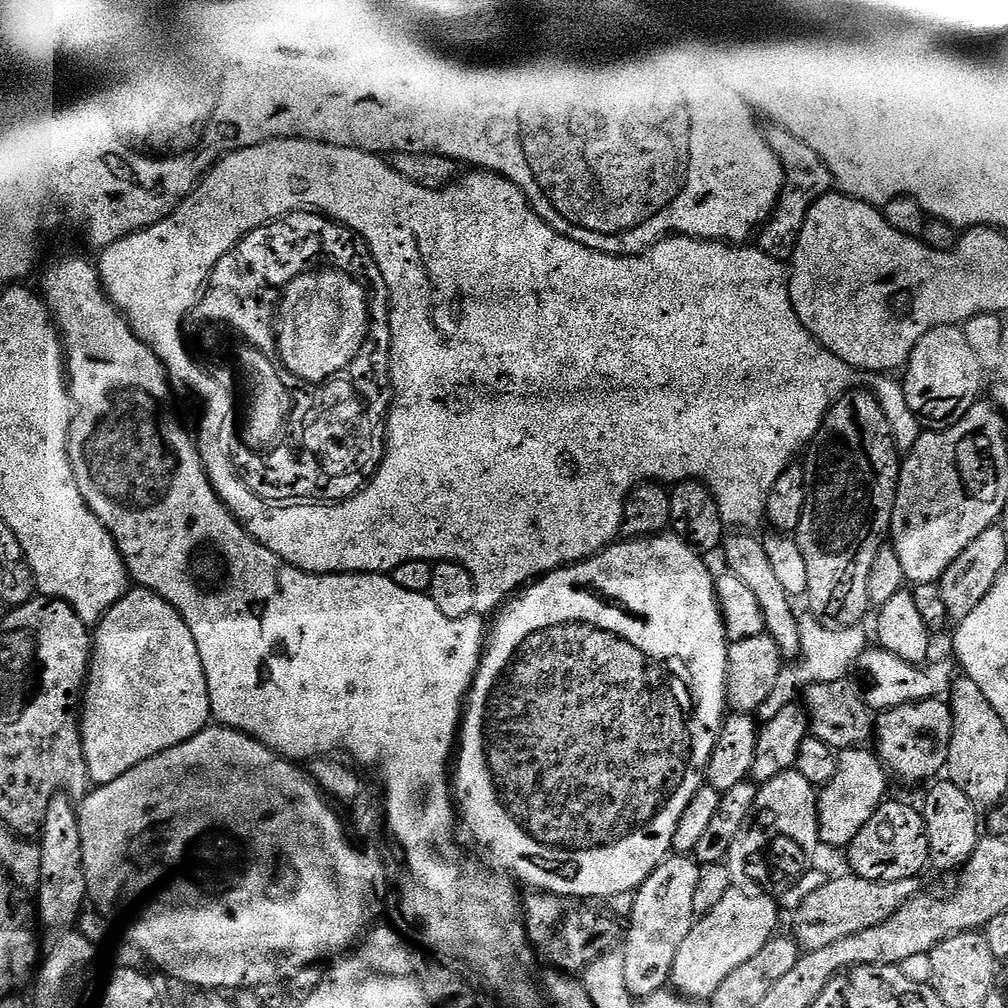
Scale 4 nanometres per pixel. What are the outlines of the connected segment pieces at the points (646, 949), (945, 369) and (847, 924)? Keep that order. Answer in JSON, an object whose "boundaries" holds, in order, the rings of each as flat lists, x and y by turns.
{"boundaries":[[[672,854,667,860,663,860,650,874,650,878,646,878,646,882,642,882,635,890,630,911,632,922,629,926,627,924,626,937,622,942,626,962,624,985,629,988,633,998,640,998,640,996,652,998,656,993,665,991,669,987,674,970,674,958,678,958,682,941,686,939,686,934,690,934,693,924,698,919,694,910,694,890,698,887,701,869,701,865,691,855]],[[940,324,924,336,916,353,899,369,898,378,902,382,902,394,906,394,910,410,914,410,917,429,941,428,950,426,950,422,970,410,981,391,982,373,974,362,974,350,970,350,963,327]],[[851,874,830,878,824,886,806,897,795,911,795,939,807,951,813,952,822,950,822,946,830,946,842,938,862,934,862,930,870,930,872,926,886,922,907,900,913,900,921,891,920,883,919,879,870,882,866,878]]]}

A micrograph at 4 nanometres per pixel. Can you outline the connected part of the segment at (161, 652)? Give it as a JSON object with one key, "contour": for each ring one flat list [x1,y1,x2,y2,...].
{"contour":[[136,586,125,592,122,599,100,617,99,624,94,628,92,658,88,666,86,683,82,689,82,711,78,716,80,741,84,751,84,772,87,775,92,775,96,782,110,781,128,771,129,768,133,768,135,764,141,764,148,757,155,756,157,752,164,752,167,748,172,748,183,740,189,740,194,733,201,732,205,728,211,716,210,694,202,670,202,658,196,652,194,634,190,634,186,622,178,614,178,610,174,610,174,606,170,606,170,602,166,602,156,592,149,592,147,588]]}

